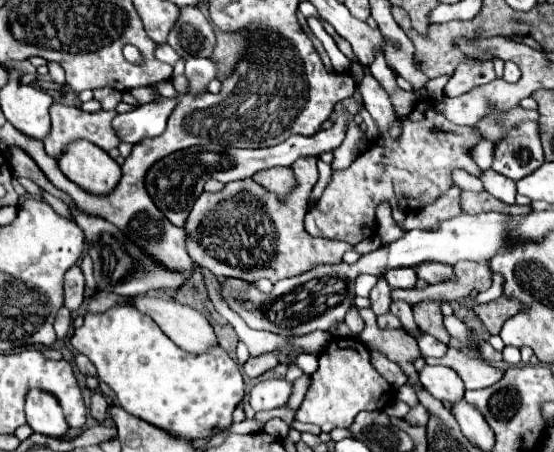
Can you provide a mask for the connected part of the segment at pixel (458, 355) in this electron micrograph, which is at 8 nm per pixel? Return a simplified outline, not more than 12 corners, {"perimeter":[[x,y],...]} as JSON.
{"perimeter":[[448,349],[428,365],[454,369],[466,389],[486,389],[502,379],[502,369],[478,357]]}

